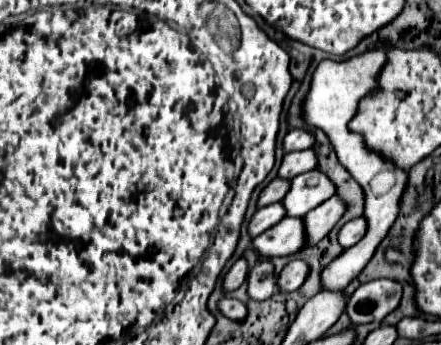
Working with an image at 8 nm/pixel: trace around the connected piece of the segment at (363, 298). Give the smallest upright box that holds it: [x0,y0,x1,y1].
[347,279,401,325]

